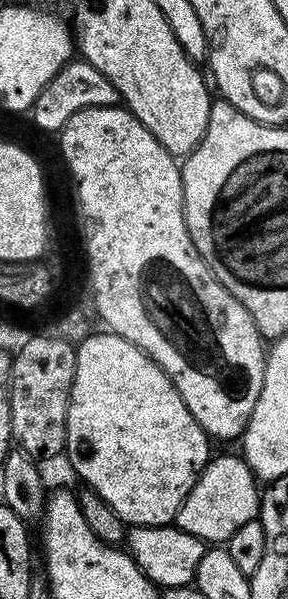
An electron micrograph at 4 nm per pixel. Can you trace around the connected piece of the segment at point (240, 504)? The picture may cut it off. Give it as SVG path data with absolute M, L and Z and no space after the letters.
M212 456L199 472L194 487L175 516L174 524L189 531L189 535L197 535L197 539L205 543L225 543L233 531L237 531L237 527L258 518L260 500L260 482L242 456Z

